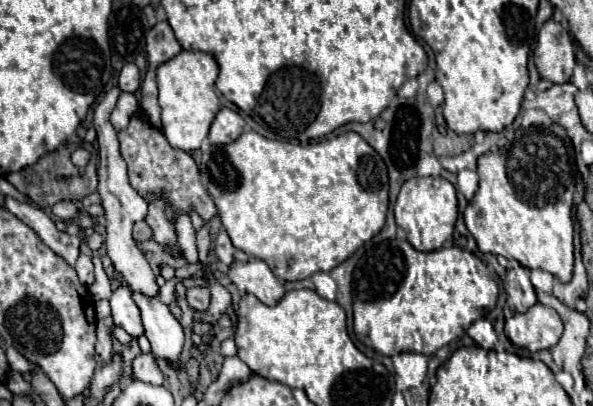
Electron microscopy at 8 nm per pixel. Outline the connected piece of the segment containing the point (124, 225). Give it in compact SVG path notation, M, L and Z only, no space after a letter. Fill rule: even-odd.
M113 87L95 107L95 129L97 129L97 143L99 143L99 195L101 195L101 205L105 209L105 217L107 217L107 239L105 239L105 247L107 247L107 255L113 261L113 267L125 277L125 281L129 283L129 287L135 293L141 293L145 297L159 297L159 285L157 285L157 277L151 271L145 255L141 253L141 249L137 247L131 229L133 223L137 219L143 219L147 215L147 201L129 185L127 181L127 165L119 155L119 141L117 141L117 131L113 129L109 115L117 103L119 97L119 87Z

